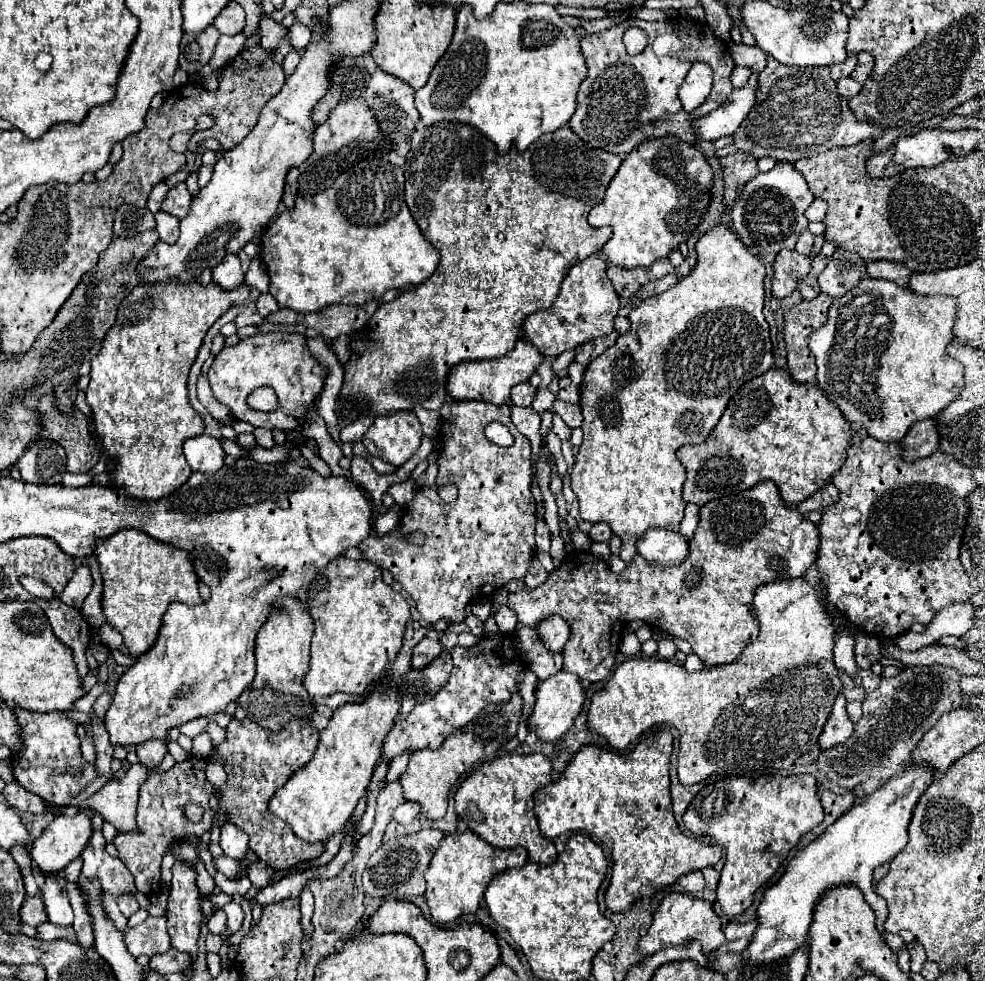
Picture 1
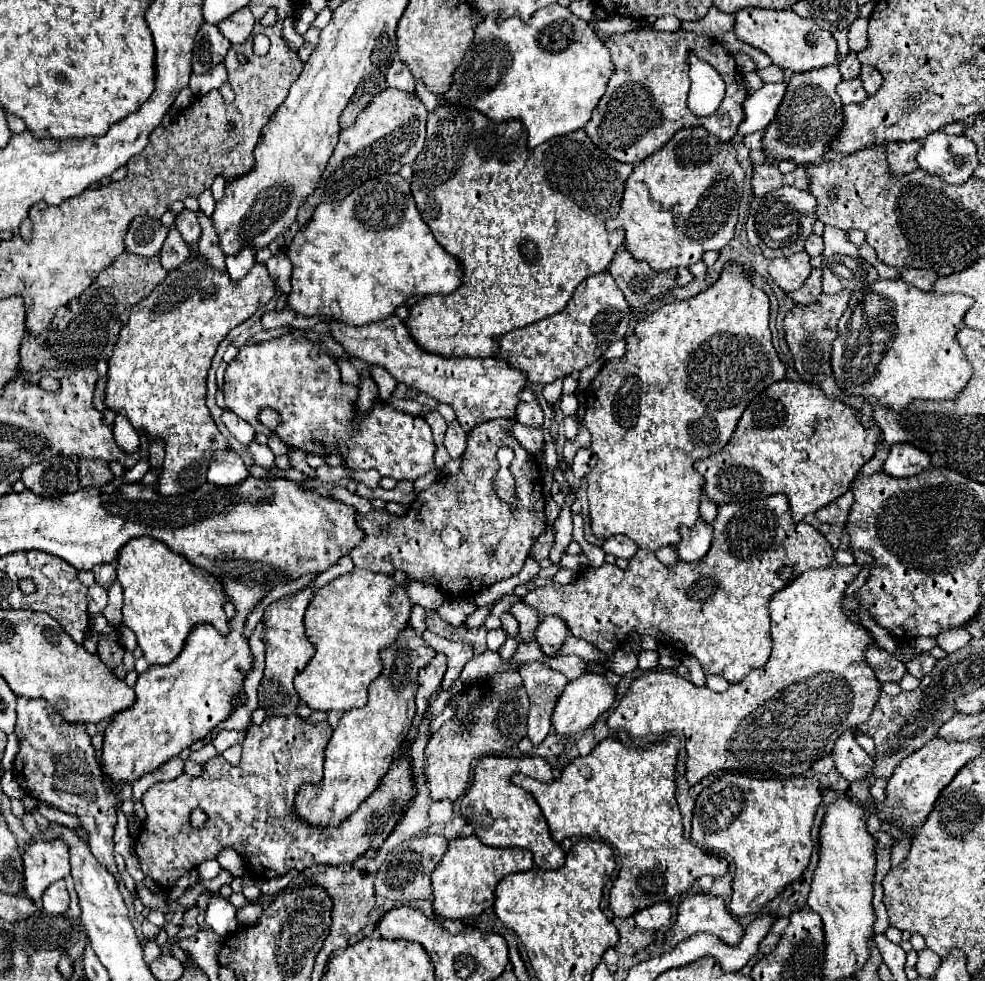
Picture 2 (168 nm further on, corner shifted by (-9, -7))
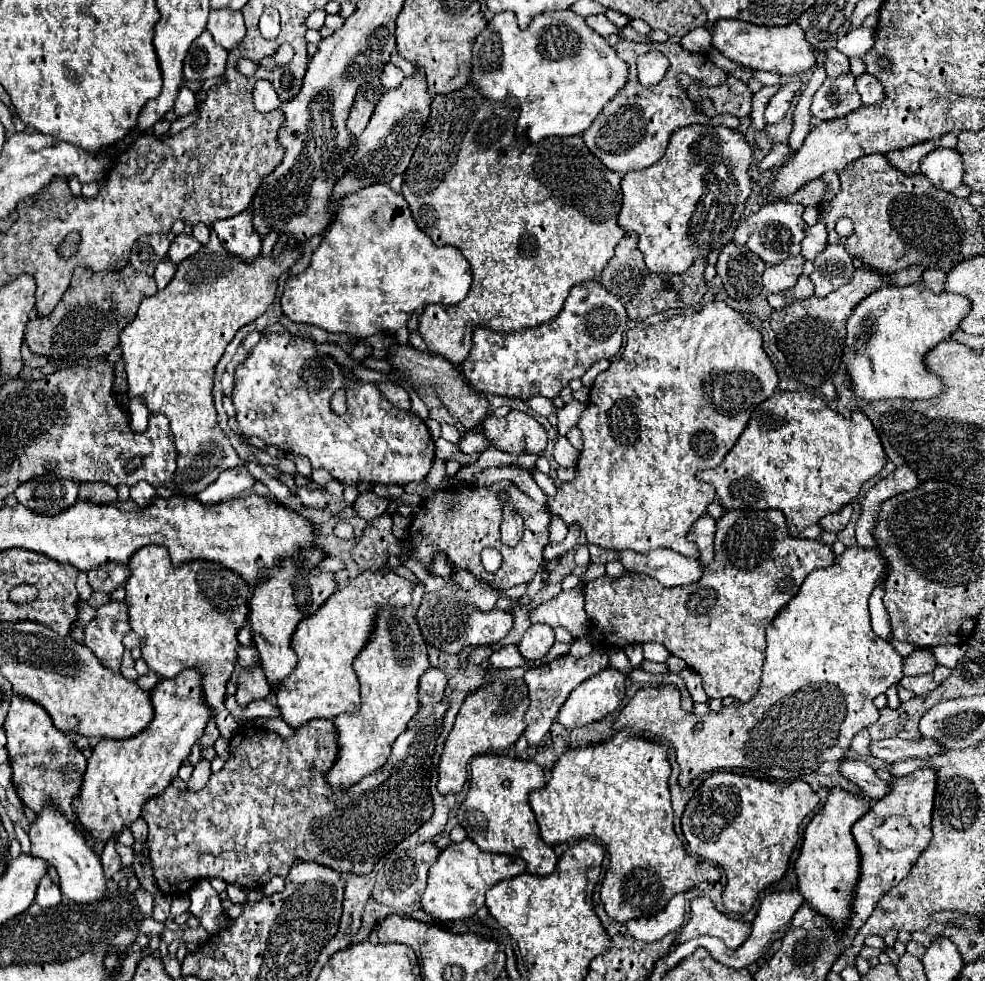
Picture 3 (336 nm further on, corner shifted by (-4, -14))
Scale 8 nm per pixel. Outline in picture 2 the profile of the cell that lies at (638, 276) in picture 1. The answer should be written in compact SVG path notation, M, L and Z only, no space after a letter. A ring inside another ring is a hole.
M625 246L617 248L617 254L609 266L619 290L625 294L631 308L645 306L657 294L683 282L679 272L655 272L647 262L633 260Z

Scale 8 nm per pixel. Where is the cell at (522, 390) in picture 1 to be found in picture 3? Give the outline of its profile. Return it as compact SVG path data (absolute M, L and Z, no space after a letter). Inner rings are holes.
M510 411L506 417L488 415L482 423L482 433L494 449L510 455L542 455L548 443L546 429L522 411Z

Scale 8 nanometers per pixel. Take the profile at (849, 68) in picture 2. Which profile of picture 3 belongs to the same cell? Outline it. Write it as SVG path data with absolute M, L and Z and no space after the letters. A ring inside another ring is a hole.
M826 49L824 57L826 57L824 59L824 71L830 77L838 77L838 75L842 75L842 73L846 73L850 69L848 57L842 55L842 53L838 53L836 49Z

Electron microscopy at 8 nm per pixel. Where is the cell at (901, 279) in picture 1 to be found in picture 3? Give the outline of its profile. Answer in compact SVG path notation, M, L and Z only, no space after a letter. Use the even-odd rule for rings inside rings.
M926 269L924 275L922 275L922 281L924 281L934 293L942 293L942 291L944 291L944 281L946 281L946 271Z

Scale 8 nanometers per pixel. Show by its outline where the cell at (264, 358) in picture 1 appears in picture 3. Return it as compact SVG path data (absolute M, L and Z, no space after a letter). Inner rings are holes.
M288 331L284 333L264 333L260 337L260 343L252 349L252 353L246 357L246 361L236 369L234 373L236 377L236 383L234 383L234 395L232 395L232 401L236 405L236 421L240 425L240 429L250 435L250 437L260 437L264 443L268 445L274 445L286 453L294 453L294 455L302 455L306 459L310 459L312 467L314 469L326 469L328 473L332 473L332 477L340 483L384 483L384 485L390 485L390 483L396 483L396 485L406 485L406 483L412 483L412 481L422 481L430 467L432 467L432 461L434 461L434 441L428 433L428 427L426 423L412 411L402 411L398 407L394 407L380 391L378 391L378 385L376 383L366 383L366 381L358 381L358 383L348 383L338 361L330 355L320 355L316 349L314 349L314 341L308 339L308 337L298 337L298 335L292 335ZM338 389L344 389L346 391L346 397L348 397L348 411L346 415L334 415L332 409L330 409L330 397L338 391Z

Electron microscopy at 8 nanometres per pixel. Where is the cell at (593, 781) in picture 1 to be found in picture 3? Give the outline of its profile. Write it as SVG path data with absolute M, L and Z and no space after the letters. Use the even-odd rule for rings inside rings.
M620 731L618 735L614 735L612 741L600 745L570 747L554 763L552 777L544 785L544 789L530 793L530 807L540 825L540 837L548 845L586 837L594 837L606 845L610 853L610 863L604 873L600 897L606 913L614 921L624 923L638 917L654 917L676 893L688 891L700 881L720 881L720 871L708 863L698 863L696 859L692 859L674 833L668 791L670 763L666 751L666 745L656 745L644 737Z

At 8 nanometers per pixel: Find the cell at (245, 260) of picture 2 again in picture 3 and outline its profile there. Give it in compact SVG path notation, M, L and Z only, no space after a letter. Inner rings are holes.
M242 211L230 219L216 221L212 229L220 237L222 245L234 255L240 255L244 261L260 255L262 239L258 239L258 235L254 235L254 227L250 227L250 211Z

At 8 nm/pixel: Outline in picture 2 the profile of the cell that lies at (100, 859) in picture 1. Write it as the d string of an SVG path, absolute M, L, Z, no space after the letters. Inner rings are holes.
M17 698L19 754L13 762L13 776L19 786L33 798L55 806L57 810L77 814L81 826L89 832L89 848L93 856L113 876L119 874L113 860L113 830L117 824L117 796L109 788L109 780L95 758L91 736L85 724L65 722L43 698Z

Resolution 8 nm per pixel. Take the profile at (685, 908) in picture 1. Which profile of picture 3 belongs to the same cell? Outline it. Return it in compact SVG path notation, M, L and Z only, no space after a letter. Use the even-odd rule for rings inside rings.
M700 897L692 901L692 917L684 927L678 929L676 945L700 935L718 937L730 949L738 949L744 943L744 939L750 935L750 923L726 917L714 907L710 899Z

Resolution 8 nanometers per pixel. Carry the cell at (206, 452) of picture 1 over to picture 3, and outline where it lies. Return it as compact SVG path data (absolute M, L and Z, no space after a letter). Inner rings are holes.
M238 465L234 469L224 471L214 483L210 483L204 491L200 491L196 499L202 503L218 503L224 499L238 497L242 491L252 489L254 483L256 483L254 475L244 465Z

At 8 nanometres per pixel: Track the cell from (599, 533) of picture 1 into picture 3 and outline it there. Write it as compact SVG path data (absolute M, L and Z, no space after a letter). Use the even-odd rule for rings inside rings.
M656 549L648 555L622 551L620 561L626 571L646 573L666 587L694 583L704 573L704 565L698 559L684 559L684 555L678 555L668 549Z

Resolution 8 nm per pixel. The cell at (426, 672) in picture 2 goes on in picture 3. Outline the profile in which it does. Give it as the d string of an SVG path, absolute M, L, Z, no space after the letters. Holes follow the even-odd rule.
M430 667L420 677L418 713L410 719L406 731L394 741L386 765L348 789L332 789L326 783L326 773L338 757L338 731L334 721L314 719L294 731L290 739L254 725L240 727L230 739L228 761L218 773L210 775L204 789L176 795L176 787L170 785L162 795L144 805L142 817L148 823L146 843L150 845L150 861L158 889L164 895L174 897L178 891L188 891L196 879L218 877L226 883L238 883L252 890L263 887L276 875L286 877L294 861L314 861L338 873L368 875L384 855L410 837L434 813L430 797L430 767L436 739L444 727L446 709L450 707L450 701L444 699L444 691L444 671Z

